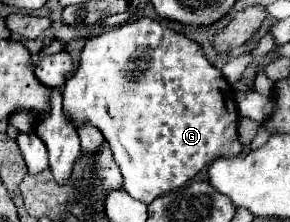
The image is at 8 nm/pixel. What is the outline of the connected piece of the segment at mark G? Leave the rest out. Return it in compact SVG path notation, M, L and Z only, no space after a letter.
M148 17L128 21L88 39L80 55L80 65L66 81L62 97L74 125L92 123L102 131L122 171L124 191L142 203L152 203L156 197L182 187L216 157L242 153L236 129L238 109L230 83L222 77L220 69L210 65L198 43Z

